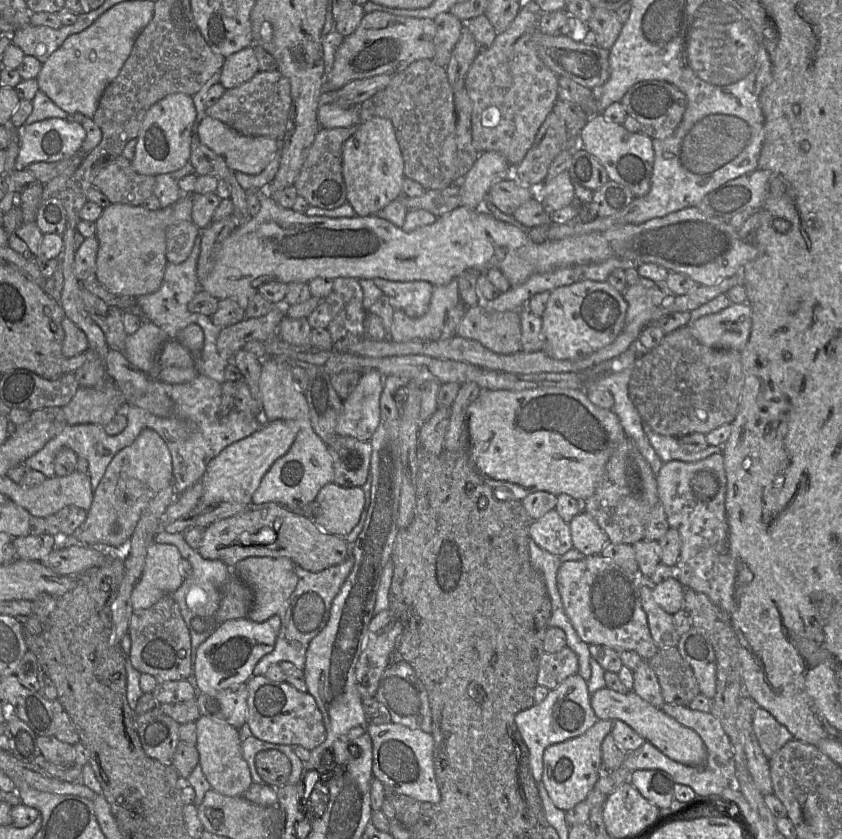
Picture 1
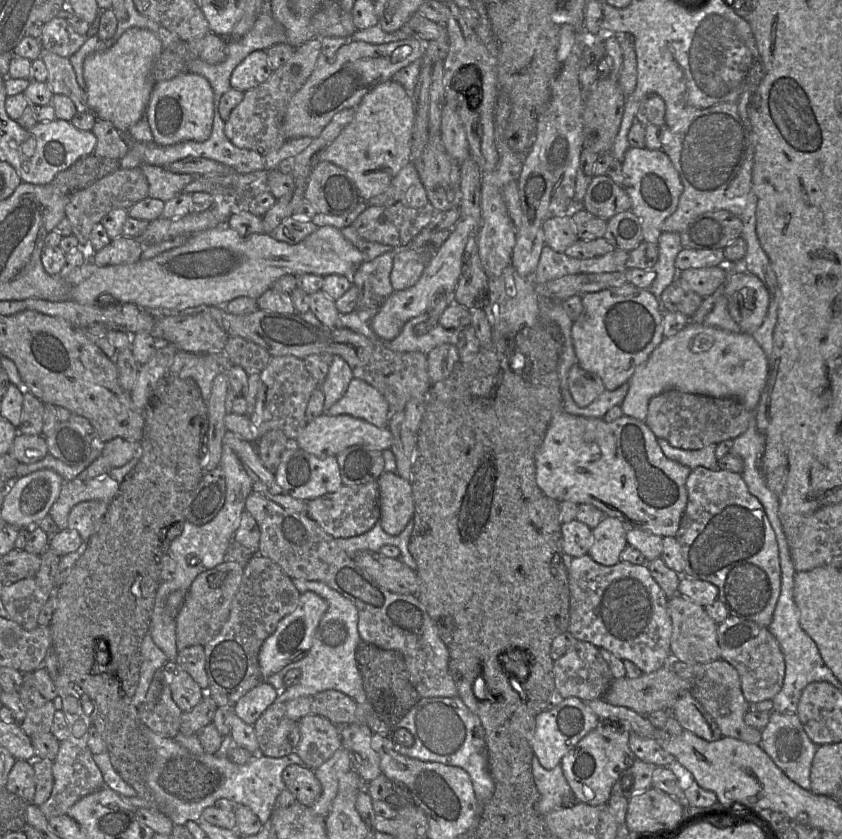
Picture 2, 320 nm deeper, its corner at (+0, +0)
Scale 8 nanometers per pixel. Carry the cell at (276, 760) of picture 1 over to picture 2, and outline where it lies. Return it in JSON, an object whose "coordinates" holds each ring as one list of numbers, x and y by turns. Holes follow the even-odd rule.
{"coordinates":[[288,765,282,772,282,778,286,788,301,804,311,806,321,794,321,783,314,770,307,766]]}

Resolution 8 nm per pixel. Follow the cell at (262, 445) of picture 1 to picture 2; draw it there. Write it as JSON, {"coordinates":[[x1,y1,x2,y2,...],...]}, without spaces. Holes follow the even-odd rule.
{"coordinates":[[327,413,307,423,295,440,299,448,318,458,336,457,343,450,355,445,383,452,391,448,392,442,393,436,389,428,381,429,363,419,349,415,330,416]]}

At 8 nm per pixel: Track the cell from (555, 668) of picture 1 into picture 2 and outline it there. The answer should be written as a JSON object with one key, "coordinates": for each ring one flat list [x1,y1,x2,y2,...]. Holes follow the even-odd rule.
{"coordinates":[[577,641,564,655,553,662,555,691,563,699,577,697,589,702,603,697,613,678,599,648,585,641]]}

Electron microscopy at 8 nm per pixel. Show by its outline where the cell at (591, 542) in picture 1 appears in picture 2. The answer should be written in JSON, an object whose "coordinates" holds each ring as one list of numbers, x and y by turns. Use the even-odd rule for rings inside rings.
{"coordinates":[[607,517,592,529,592,542,588,555,597,563,612,566,620,561,620,554,628,545,626,526,614,517]]}

